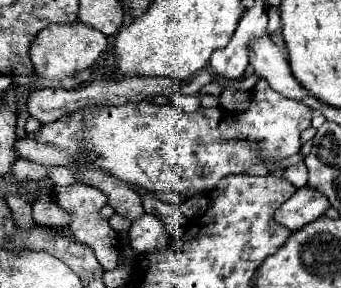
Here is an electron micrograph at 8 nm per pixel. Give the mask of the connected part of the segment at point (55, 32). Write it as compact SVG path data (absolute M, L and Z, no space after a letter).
M75 23L75 25L51 25L43 29L31 43L29 55L35 73L39 77L59 81L65 77L73 77L75 73L91 67L101 57L101 53L105 53L105 49L107 49L107 37L101 31L87 27L83 23Z

